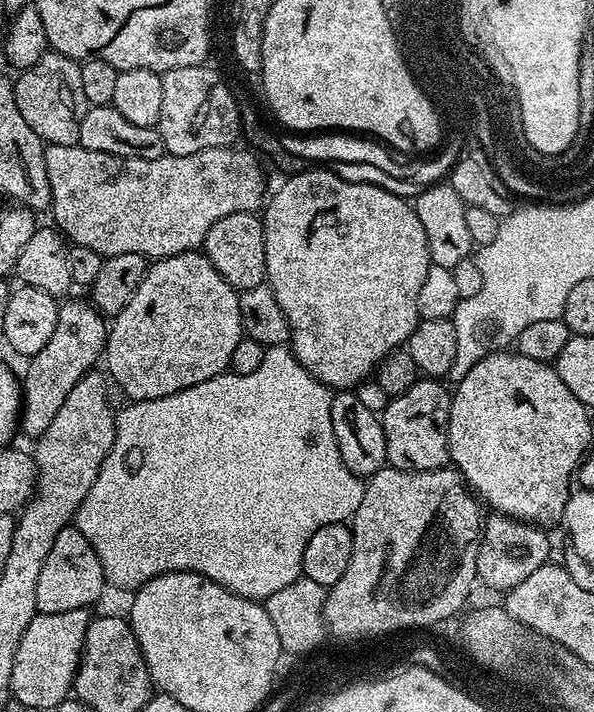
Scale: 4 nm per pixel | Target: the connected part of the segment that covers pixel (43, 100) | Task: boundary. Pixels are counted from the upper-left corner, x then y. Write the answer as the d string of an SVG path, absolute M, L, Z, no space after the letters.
M49 50L42 54L42 58L38 58L38 62L34 62L34 66L23 69L15 77L14 83L18 111L22 118L26 118L30 130L34 130L34 134L38 134L45 145L79 144L78 130L90 105L82 91L82 70L77 61Z

